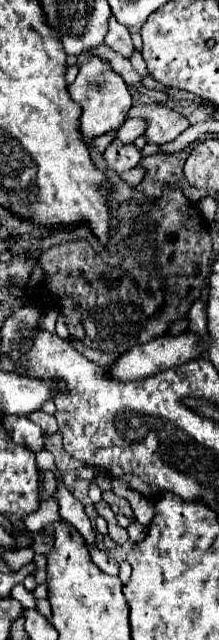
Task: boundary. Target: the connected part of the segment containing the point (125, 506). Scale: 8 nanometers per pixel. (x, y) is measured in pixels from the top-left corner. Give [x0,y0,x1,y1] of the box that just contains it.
[102,491,134,521]

